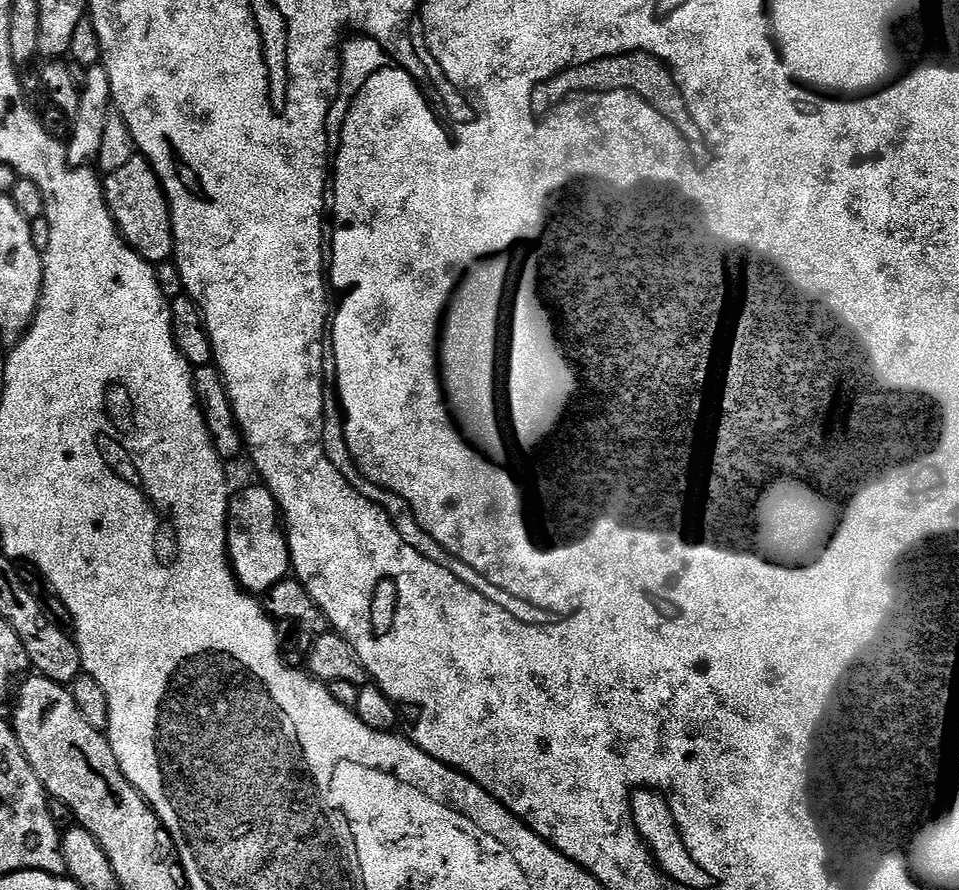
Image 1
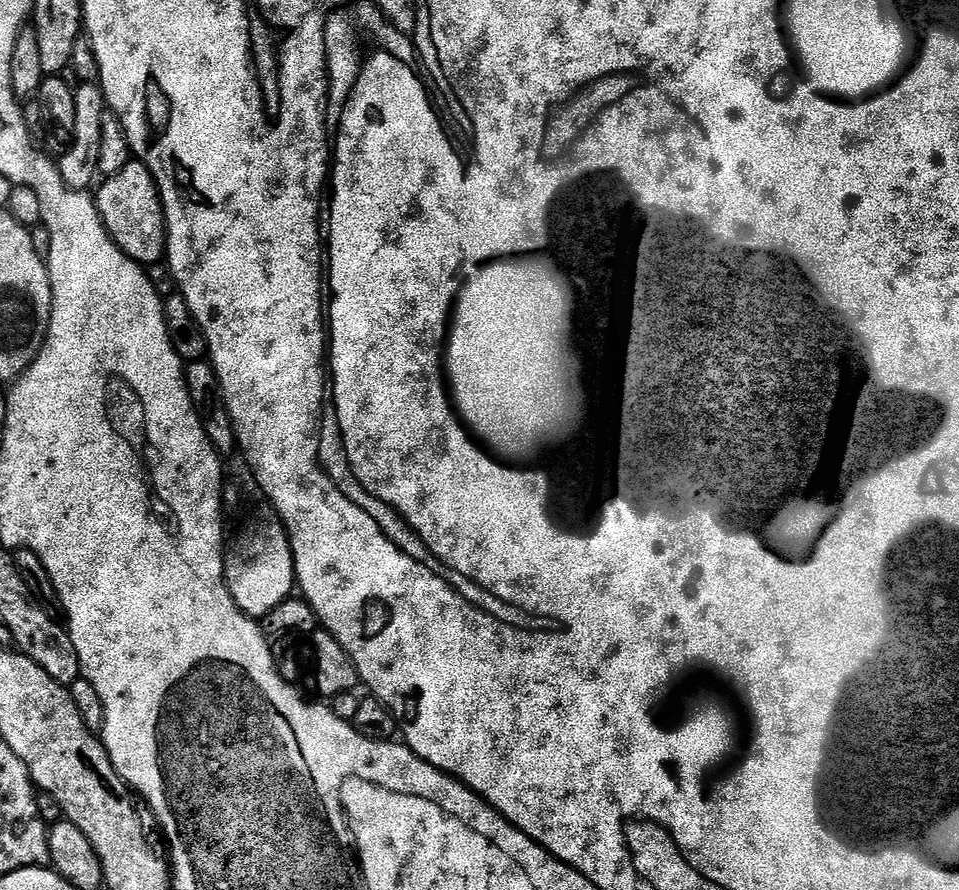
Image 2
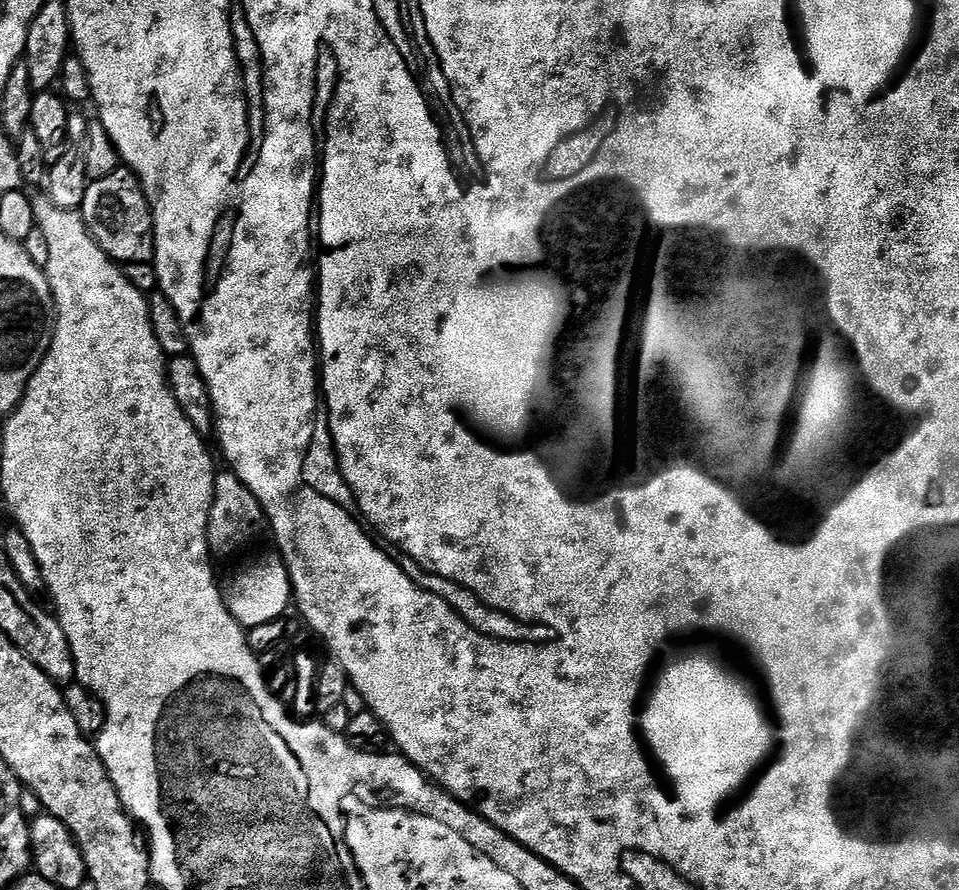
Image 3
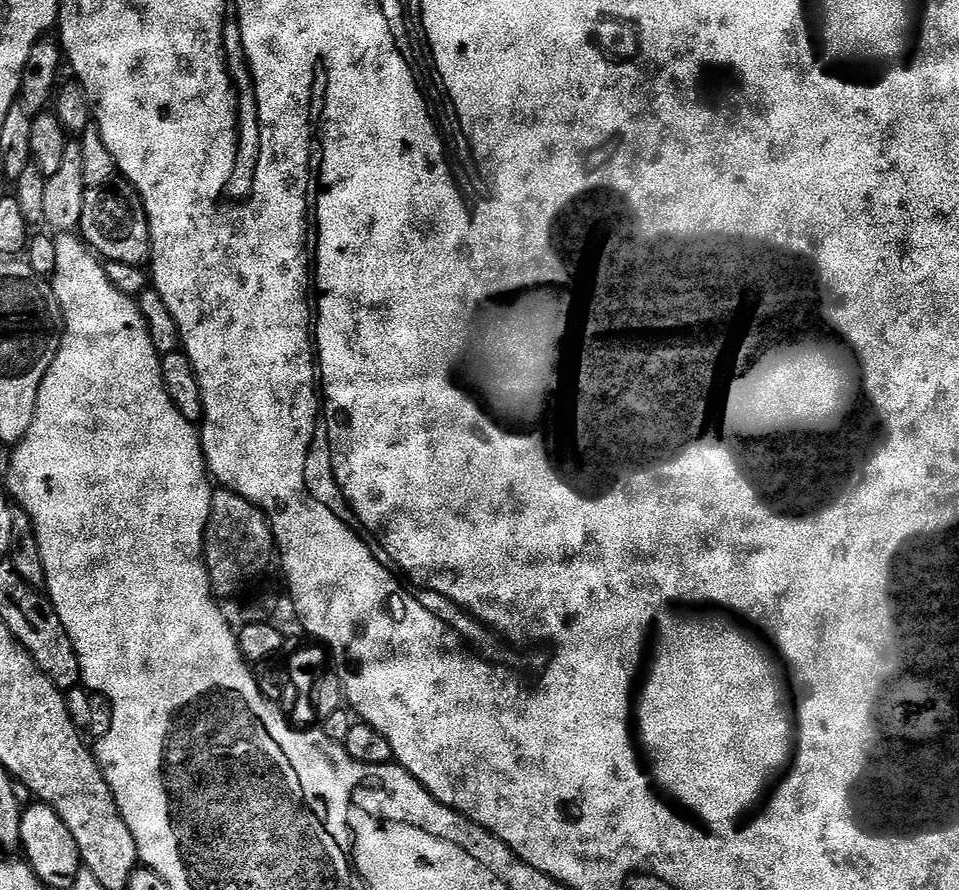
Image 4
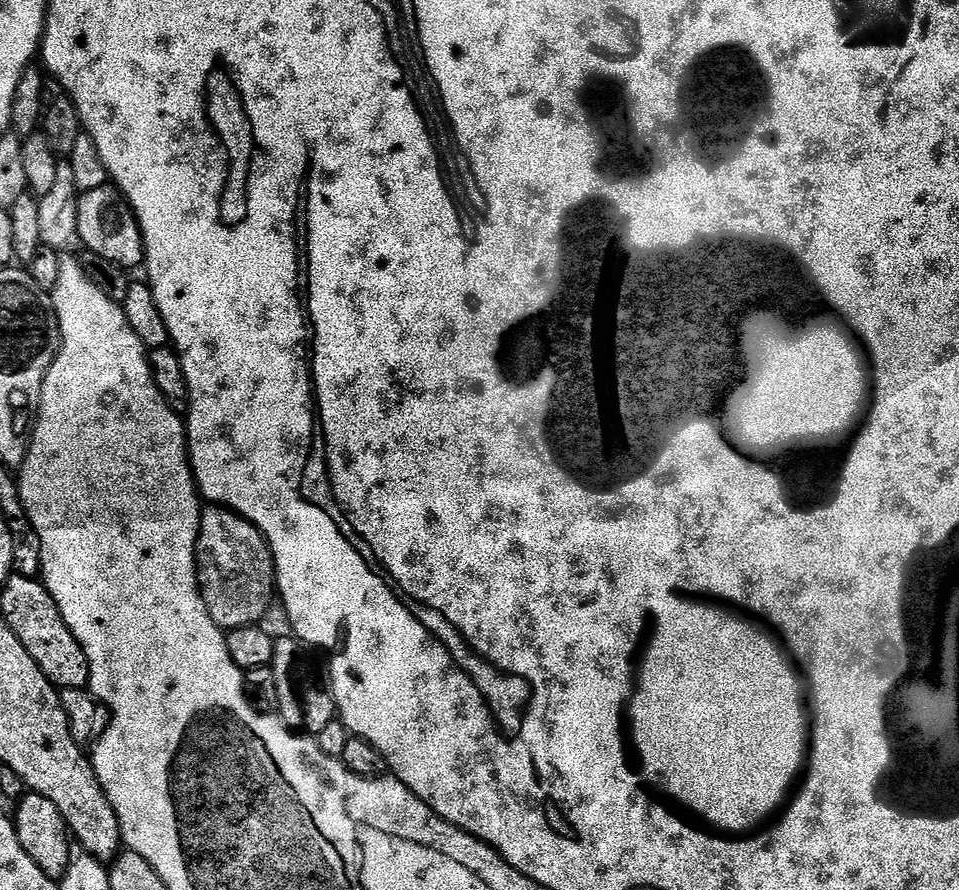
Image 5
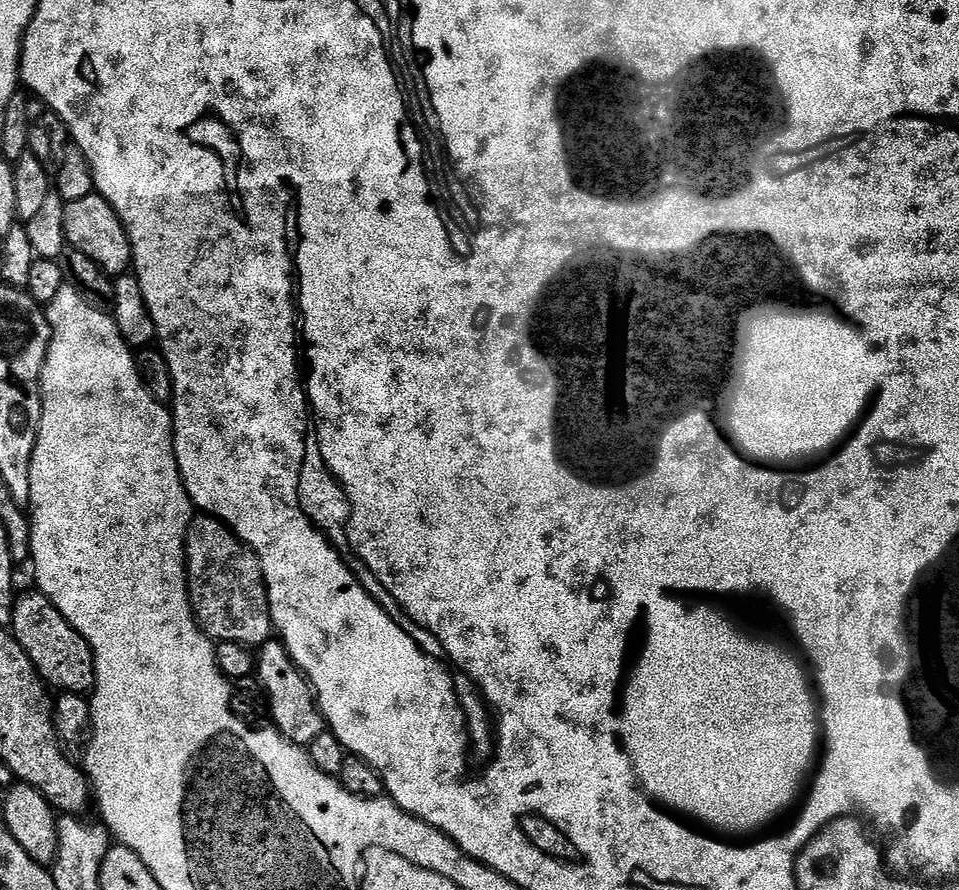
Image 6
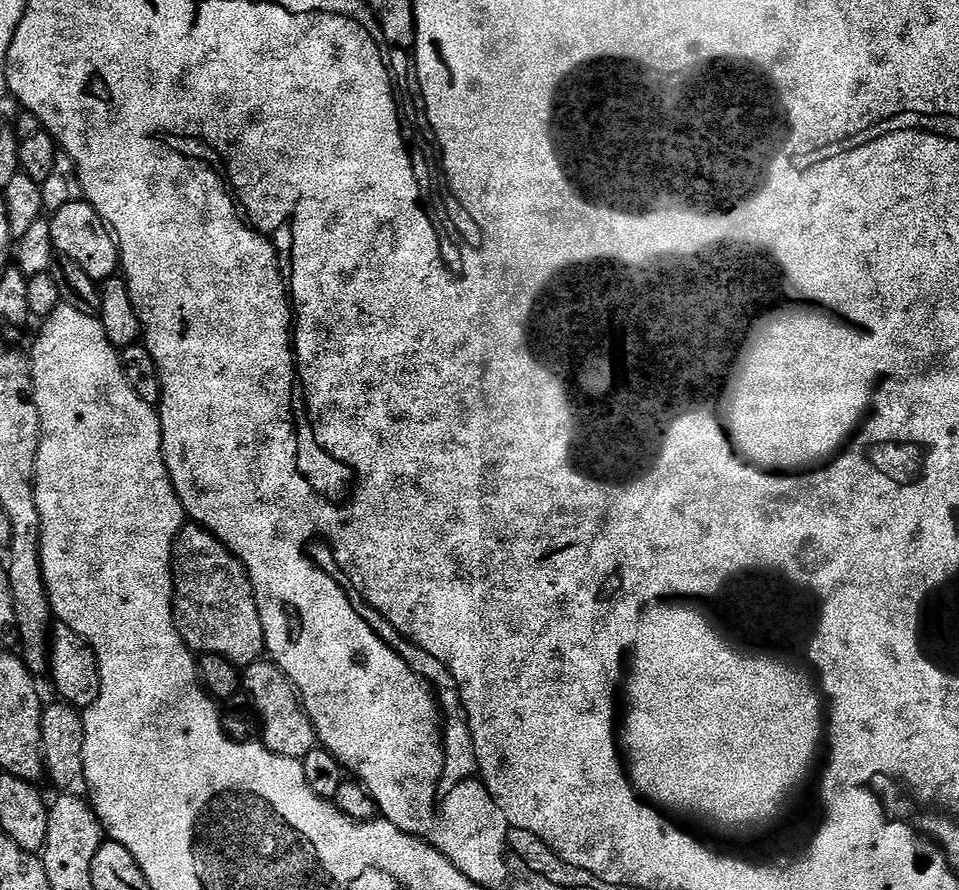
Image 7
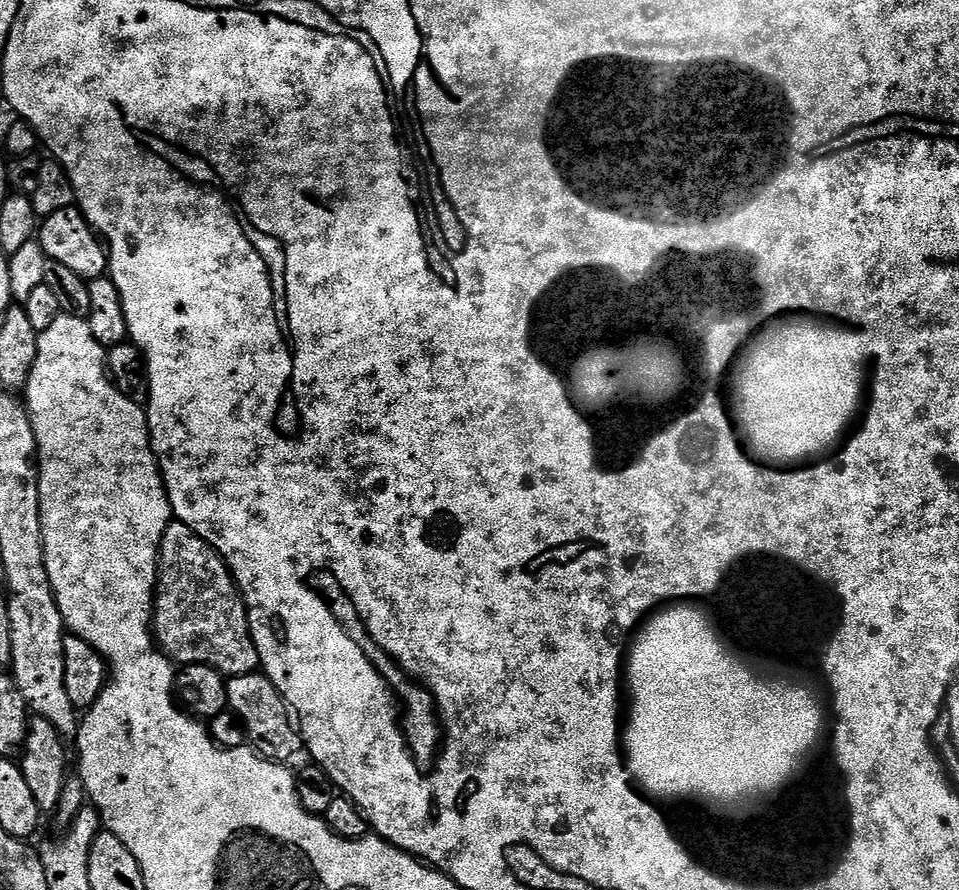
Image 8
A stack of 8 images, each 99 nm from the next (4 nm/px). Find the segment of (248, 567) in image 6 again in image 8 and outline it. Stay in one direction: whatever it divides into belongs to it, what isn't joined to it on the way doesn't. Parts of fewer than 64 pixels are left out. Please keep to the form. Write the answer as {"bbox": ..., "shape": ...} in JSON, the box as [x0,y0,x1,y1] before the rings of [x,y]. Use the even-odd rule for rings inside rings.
{"bbox":[154,522,260,678],"shape":[[[179,522],[168,525],[160,543],[154,632],[159,647],[177,665],[214,666],[228,678],[260,668],[260,655],[248,625],[248,608],[228,563],[190,526]]]}

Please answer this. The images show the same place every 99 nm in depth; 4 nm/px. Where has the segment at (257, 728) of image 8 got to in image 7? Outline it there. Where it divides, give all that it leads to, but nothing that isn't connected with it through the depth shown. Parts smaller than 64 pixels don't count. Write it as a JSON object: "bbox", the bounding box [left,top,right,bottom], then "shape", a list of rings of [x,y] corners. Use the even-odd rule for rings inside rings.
{"bbox":[242,658,318,761],"shape":[[[261,658],[247,665],[242,672],[242,688],[250,699],[251,707],[260,715],[262,743],[274,754],[282,754],[286,758],[303,761],[310,750],[318,747],[316,731],[308,711],[301,704],[296,688],[288,680],[288,676],[271,659]]]}

